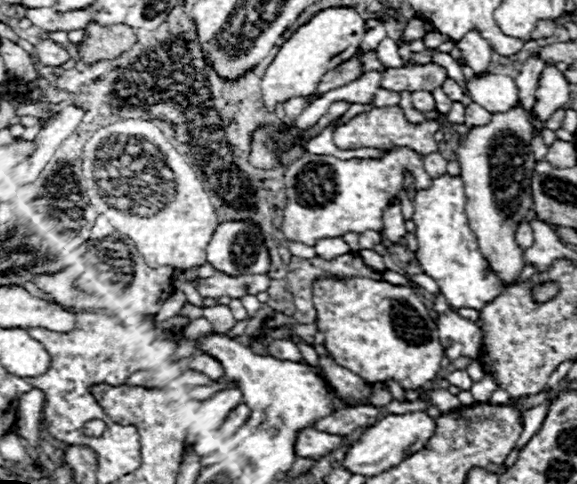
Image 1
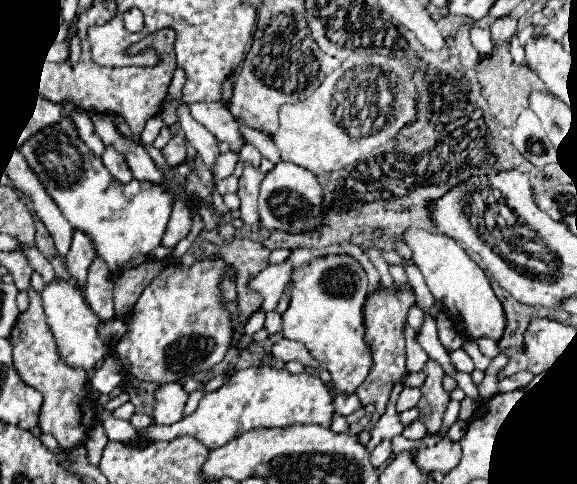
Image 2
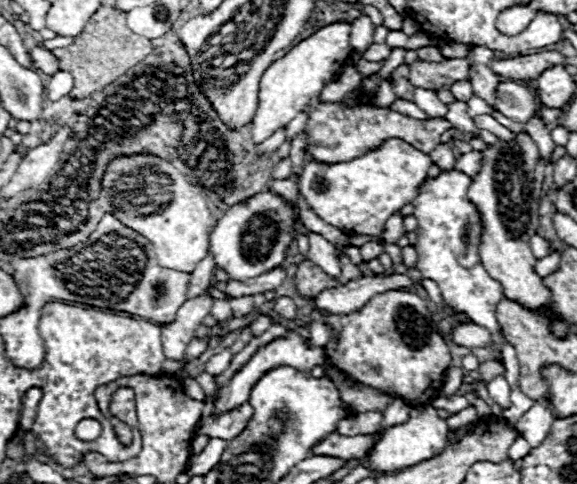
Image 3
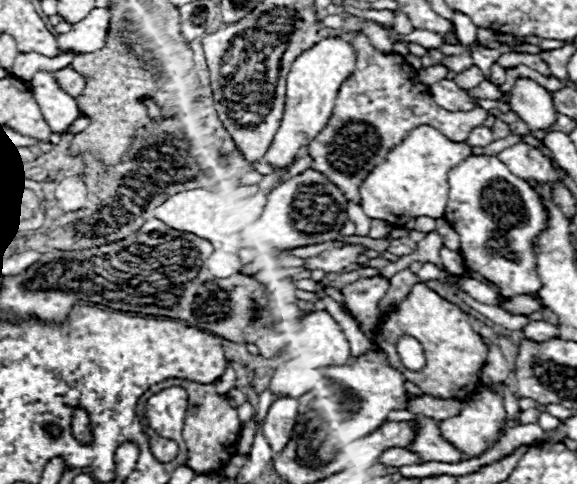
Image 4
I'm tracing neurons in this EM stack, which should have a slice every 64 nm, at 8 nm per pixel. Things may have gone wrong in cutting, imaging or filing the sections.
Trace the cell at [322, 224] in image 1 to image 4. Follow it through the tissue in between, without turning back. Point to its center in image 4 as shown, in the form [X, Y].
[413, 182]

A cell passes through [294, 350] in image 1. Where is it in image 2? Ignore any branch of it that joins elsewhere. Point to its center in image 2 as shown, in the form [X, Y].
[180, 221]

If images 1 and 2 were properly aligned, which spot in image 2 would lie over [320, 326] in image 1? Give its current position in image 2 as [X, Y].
[196, 264]

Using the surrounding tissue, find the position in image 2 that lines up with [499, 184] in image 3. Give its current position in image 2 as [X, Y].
[317, 458]

